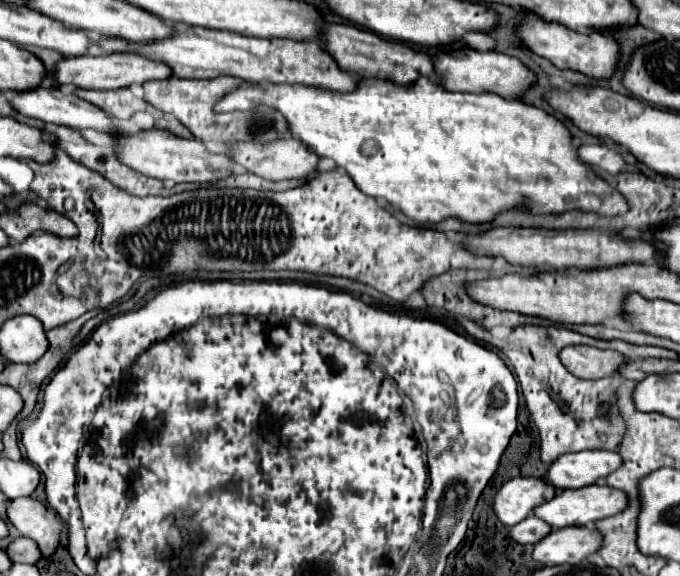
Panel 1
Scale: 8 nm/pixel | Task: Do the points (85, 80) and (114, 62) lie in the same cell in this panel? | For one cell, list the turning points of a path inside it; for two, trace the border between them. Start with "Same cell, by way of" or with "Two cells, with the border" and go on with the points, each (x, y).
Same cell, by way of (99, 75)

